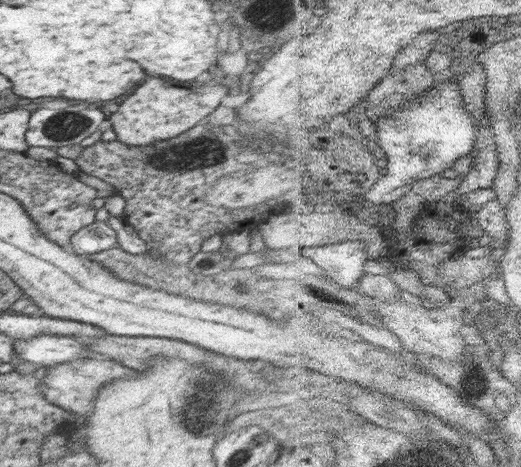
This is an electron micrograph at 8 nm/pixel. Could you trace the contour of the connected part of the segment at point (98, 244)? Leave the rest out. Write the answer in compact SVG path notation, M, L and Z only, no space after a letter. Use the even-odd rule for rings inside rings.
M96 221L83 227L72 236L71 244L75 254L91 255L119 247L117 234L107 222Z

